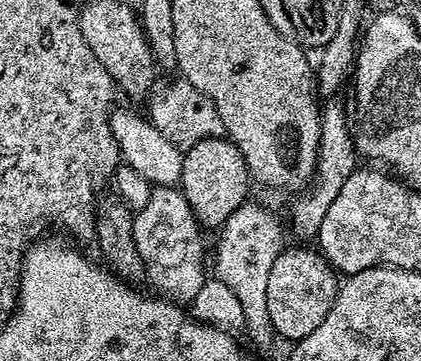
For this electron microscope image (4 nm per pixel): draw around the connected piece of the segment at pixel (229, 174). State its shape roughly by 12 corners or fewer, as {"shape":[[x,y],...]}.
{"shape":[[218,134],[182,153],[180,191],[203,229],[247,203],[252,177]]}

